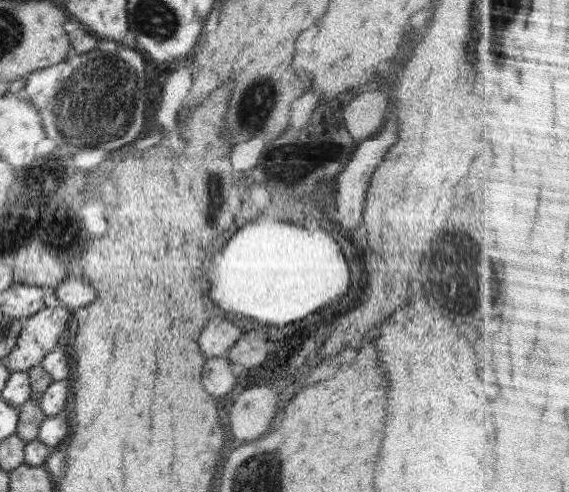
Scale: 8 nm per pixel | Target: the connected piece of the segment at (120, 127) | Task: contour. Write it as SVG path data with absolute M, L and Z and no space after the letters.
M120 48L118 52L100 52L100 50L94 50L94 52L85 52L80 55L71 55L66 61L55 64L54 66L42 68L31 72L29 75L25 76L25 86L22 89L22 96L26 98L26 100L30 100L30 102L37 108L38 114L41 116L42 124L44 126L45 135L50 138L50 140L54 140L58 146L60 144L64 144L64 142L68 142L68 144L72 144L72 146L84 146L84 148L88 148L88 146L98 146L98 148L104 148L104 150L110 150L110 152L106 152L104 156L104 164L102 166L110 166L110 172L112 172L112 168L116 166L114 162L120 162L130 150L132 150L132 144L128 144L128 142L132 142L132 140L136 140L138 138L138 134L142 132L142 128L144 128L144 110L146 110L146 66L144 66L144 58L138 54L138 52L134 52L134 50L130 50L130 48Z

